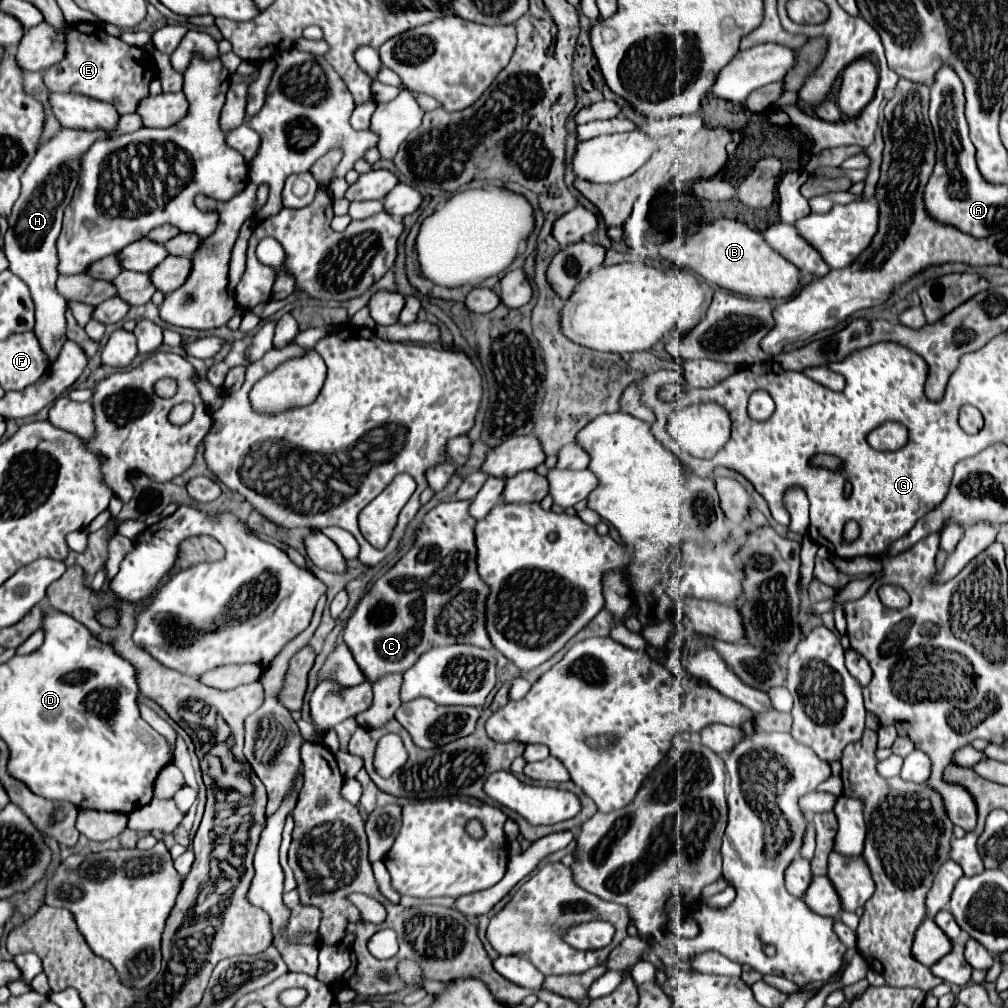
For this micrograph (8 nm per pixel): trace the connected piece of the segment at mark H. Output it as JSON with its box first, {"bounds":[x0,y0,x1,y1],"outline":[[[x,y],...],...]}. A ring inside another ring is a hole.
{"bounds":[4,114,142,362],"outline":[[[126,114],[118,120],[112,132],[106,130],[72,130],[60,128],[48,142],[40,144],[36,156],[30,160],[28,168],[22,174],[22,192],[12,206],[12,214],[8,216],[8,230],[4,232],[4,254],[8,258],[8,268],[30,288],[32,300],[36,304],[36,336],[52,362],[58,356],[58,348],[66,342],[66,300],[56,290],[58,278],[58,254],[56,240],[62,228],[62,214],[68,202],[72,200],[74,188],[78,184],[82,166],[80,158],[86,148],[90,148],[96,140],[114,138],[142,128],[142,122],[136,114]]]}

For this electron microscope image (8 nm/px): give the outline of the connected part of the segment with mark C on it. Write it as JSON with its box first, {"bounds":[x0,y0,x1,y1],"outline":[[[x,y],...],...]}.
{"bounds":[344,500,492,682],"outline":[[[450,500],[450,502],[442,502],[438,506],[434,506],[426,516],[424,516],[424,522],[418,530],[418,538],[414,542],[414,546],[386,572],[382,574],[378,580],[372,582],[370,590],[362,596],[360,604],[356,606],[356,610],[352,612],[352,616],[348,618],[346,622],[346,628],[344,628],[344,642],[348,644],[354,660],[358,662],[358,666],[362,666],[362,672],[366,674],[366,678],[370,682],[378,680],[380,676],[386,676],[386,674],[402,674],[406,672],[406,668],[410,668],[410,664],[414,664],[414,660],[418,660],[418,656],[422,656],[422,652],[426,652],[430,646],[438,646],[438,644],[474,644],[474,646],[480,646],[480,648],[492,648],[490,644],[490,638],[486,638],[486,628],[482,624],[484,620],[484,600],[488,596],[488,590],[486,590],[486,584],[482,584],[482,580],[478,580],[478,572],[476,572],[476,548],[474,548],[474,524],[476,520],[468,514],[468,504],[470,502],[460,502],[460,500]]]}

